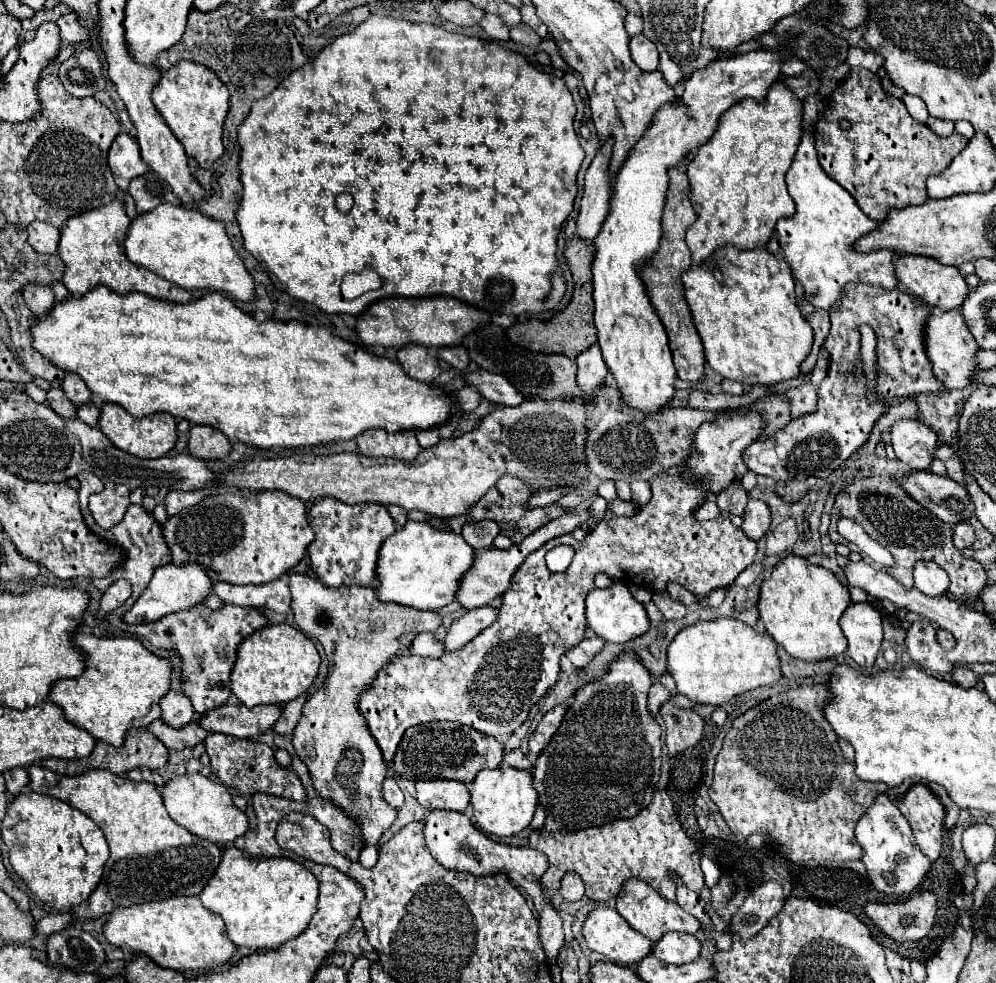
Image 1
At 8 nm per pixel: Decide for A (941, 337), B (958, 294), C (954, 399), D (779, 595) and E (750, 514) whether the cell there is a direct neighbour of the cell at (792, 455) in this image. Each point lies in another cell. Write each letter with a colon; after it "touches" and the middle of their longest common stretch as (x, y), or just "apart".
A: touches (926, 352)
B: touches (915, 296)
C: touches (928, 392)
D: apart
E: apart

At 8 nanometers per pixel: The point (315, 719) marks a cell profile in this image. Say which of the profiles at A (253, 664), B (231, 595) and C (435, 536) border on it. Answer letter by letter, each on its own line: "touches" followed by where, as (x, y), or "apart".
A: touches (300, 630)
B: touches (290, 594)
C: touches (400, 604)

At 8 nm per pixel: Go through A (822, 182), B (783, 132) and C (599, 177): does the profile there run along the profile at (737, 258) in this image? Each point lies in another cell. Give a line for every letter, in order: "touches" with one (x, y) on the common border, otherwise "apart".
A: touches (790, 270)
B: touches (727, 245)
C: apart

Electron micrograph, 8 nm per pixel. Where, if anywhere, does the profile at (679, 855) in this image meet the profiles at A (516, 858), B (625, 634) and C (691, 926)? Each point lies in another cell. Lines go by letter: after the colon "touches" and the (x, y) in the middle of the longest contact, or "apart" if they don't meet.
A: touches (541, 883)
B: apart
C: touches (649, 886)

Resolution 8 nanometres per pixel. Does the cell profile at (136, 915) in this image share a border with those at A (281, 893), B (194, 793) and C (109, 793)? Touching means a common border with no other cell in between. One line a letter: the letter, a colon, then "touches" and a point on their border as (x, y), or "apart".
A: touches (221, 918)
B: apart
C: touches (151, 901)

